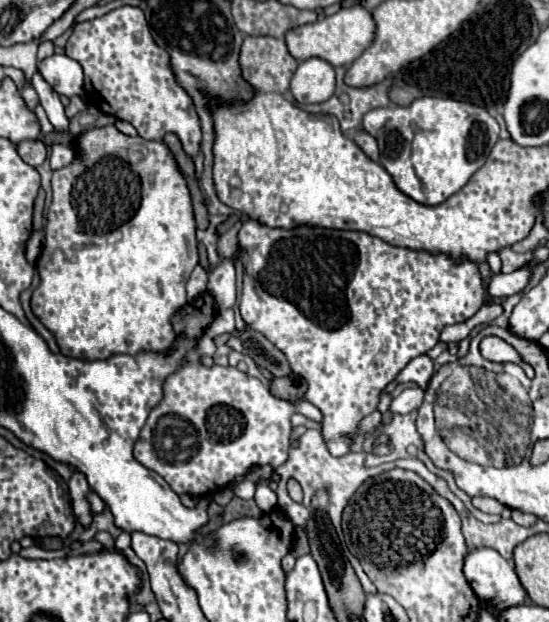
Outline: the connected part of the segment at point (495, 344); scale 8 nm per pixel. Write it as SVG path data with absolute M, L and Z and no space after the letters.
M496 336L484 338L484 340L480 342L480 352L482 352L482 356L484 356L486 360L492 360L492 362L516 362L516 364L522 366L529 378L533 378L533 368L520 360L518 352L516 352L512 346L508 346L504 340L500 340L500 338L496 338Z

